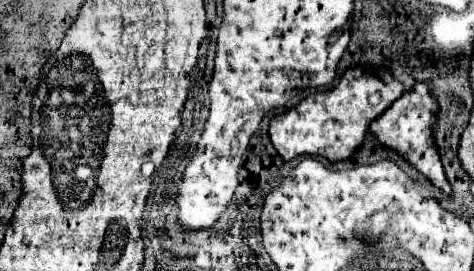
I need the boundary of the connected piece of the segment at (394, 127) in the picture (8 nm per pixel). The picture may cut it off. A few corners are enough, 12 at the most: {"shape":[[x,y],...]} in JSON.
{"shape":[[427,84],[395,100],[369,134],[445,196]]}

